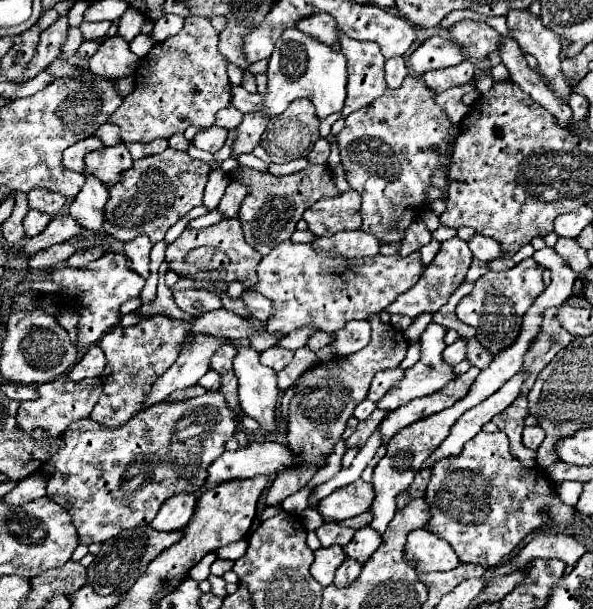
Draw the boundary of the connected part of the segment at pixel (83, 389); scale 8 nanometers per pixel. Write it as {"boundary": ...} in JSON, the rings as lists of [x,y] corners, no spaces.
{"boundary":[[[62,374],[60,378],[40,384],[36,388],[38,398],[36,400],[20,400],[20,408],[16,414],[16,422],[20,432],[34,432],[36,428],[44,430],[50,438],[60,436],[72,422],[90,416],[94,404],[98,402],[100,394],[102,394],[102,380],[100,378],[84,378],[80,382],[74,382],[70,376]]]}

